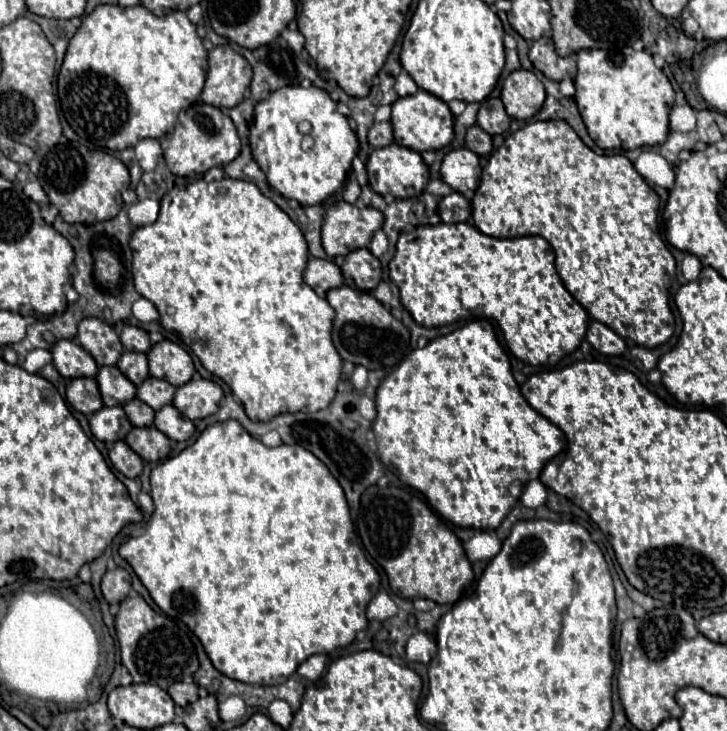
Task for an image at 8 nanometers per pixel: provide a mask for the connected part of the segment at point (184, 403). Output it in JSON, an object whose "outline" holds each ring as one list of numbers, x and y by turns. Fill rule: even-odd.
{"outline":[[192,379,186,385,176,389,174,407,182,415,196,421,196,419,204,419,204,417,216,413,222,397,224,397,224,391,214,381]]}

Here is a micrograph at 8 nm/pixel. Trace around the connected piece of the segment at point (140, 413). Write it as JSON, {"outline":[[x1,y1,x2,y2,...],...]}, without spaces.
{"outline":[[132,399,124,405,126,415,130,417,130,423,134,427,150,427,154,423,154,409,140,399]]}

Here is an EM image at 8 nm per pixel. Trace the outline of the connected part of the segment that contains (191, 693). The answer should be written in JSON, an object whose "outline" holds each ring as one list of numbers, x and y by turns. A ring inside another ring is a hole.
{"outline":[[174,683,170,685,168,693,176,705,186,707,188,703,194,703,198,699,198,685,196,683]]}

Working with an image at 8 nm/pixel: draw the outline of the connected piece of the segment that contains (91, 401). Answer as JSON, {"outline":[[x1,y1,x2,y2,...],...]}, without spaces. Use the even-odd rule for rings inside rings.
{"outline":[[80,377,80,379,72,379,66,387,66,399,68,403,88,415,88,413,96,413,98,409,104,407,102,403,102,397,100,397,100,389,98,389,98,383,96,379,92,377]]}

